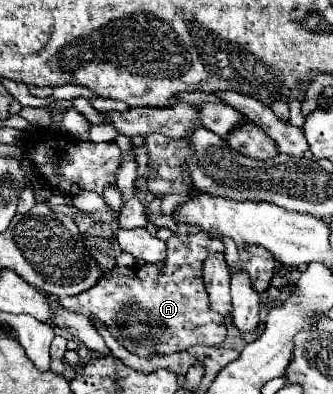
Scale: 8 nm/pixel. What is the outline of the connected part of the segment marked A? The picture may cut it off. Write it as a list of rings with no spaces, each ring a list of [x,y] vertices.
[[[204,233],[172,235],[168,243],[172,245],[168,245],[168,257],[162,265],[114,267],[98,285],[80,295],[58,299],[58,305],[66,311],[100,321],[108,329],[114,325],[120,343],[138,357],[188,351],[196,345],[220,345],[226,339],[226,319],[208,309],[208,297],[204,297],[202,285],[202,265],[210,255],[208,249],[224,249],[224,245]]]

